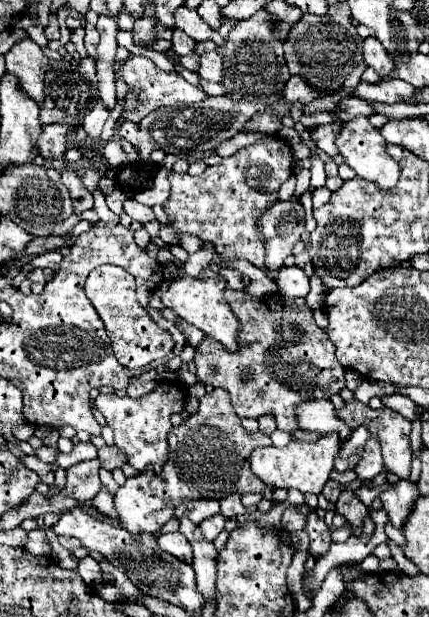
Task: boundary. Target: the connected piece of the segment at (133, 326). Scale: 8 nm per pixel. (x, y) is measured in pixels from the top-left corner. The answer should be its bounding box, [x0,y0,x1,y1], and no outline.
[85,265,173,369]

